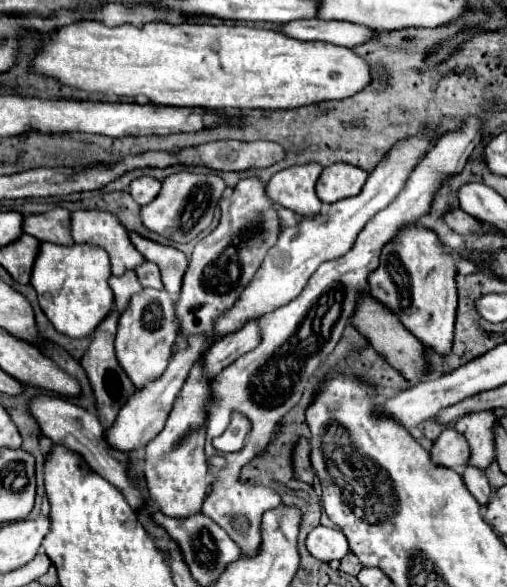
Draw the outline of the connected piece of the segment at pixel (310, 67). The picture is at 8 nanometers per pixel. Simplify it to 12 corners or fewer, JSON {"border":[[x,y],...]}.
{"border":[[75,22],[33,68],[157,106],[287,110],[373,80],[351,48]]}

